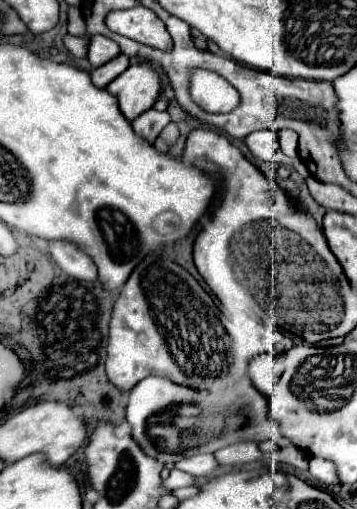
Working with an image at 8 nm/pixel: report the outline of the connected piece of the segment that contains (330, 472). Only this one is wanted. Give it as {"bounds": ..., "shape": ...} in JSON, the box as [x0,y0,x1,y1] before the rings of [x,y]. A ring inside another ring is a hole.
{"bounds":[310,458,336,486],"shape":[[[310,458],[310,474],[322,486],[334,486],[336,484],[334,466],[330,466],[330,462],[326,462],[322,458]]]}

